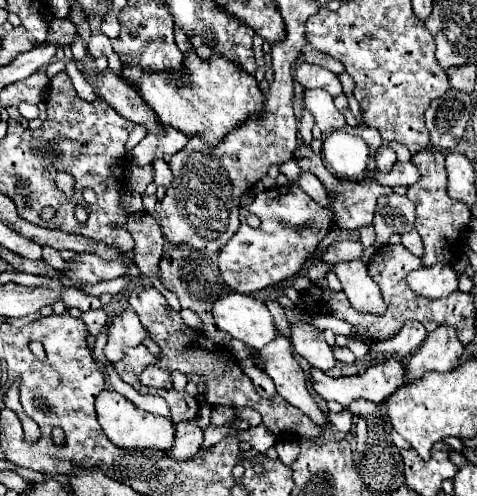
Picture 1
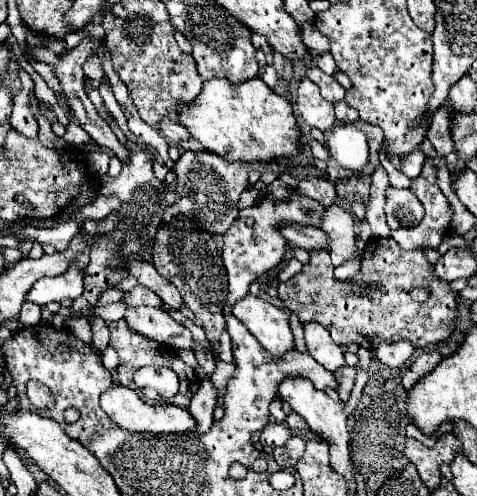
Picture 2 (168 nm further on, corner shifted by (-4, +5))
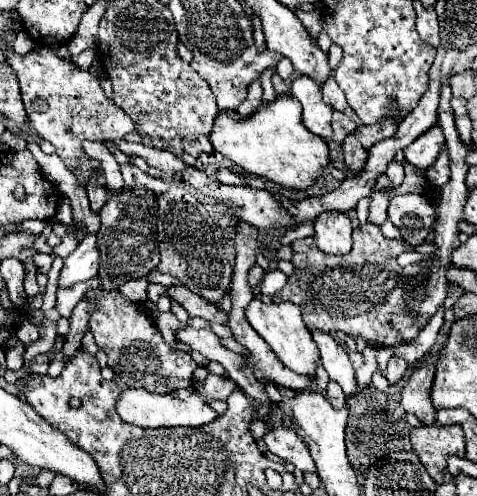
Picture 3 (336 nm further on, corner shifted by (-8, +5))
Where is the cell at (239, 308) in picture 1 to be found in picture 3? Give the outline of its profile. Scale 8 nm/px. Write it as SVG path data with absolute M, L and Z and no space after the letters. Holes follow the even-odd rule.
M260 299L250 301L250 305L246 307L246 319L248 323L254 327L254 331L270 345L270 349L276 353L276 357L294 373L302 373L302 375L312 375L316 371L316 361L318 361L318 349L316 343L312 341L312 335L308 331L308 327L302 321L300 315L300 307L286 301L286 303L262 303Z

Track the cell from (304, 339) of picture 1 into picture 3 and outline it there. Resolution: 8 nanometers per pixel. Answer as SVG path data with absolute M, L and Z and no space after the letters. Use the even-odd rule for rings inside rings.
M312 331L312 339L318 345L320 351L320 359L324 369L328 371L330 379L336 381L342 391L346 391L346 395L354 395L356 393L356 377L354 377L354 367L348 361L346 351L342 349L342 345L338 345L328 333L324 331Z

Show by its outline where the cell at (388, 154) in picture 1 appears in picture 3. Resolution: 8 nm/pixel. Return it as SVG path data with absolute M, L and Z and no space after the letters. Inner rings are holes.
M376 189L372 193L372 201L370 201L370 215L368 221L374 225L382 225L388 217L386 217L386 209L388 209L388 191L386 189Z

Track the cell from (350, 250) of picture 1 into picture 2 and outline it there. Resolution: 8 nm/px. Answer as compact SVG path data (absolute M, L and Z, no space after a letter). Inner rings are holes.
M282 223L280 233L284 235L286 241L300 249L328 249L328 237L324 231L312 225L300 225L300 223Z

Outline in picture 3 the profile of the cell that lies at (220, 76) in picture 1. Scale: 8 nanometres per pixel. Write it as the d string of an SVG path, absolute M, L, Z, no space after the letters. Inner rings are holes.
M276 95L274 101L262 103L248 117L240 117L238 111L220 111L208 139L218 153L244 171L266 177L288 189L310 187L330 161L326 141L304 127L300 103L290 95Z

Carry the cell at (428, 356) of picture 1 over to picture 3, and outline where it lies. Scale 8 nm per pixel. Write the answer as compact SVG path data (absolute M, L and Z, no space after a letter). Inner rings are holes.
M422 365L414 369L414 373L406 381L400 395L400 403L406 409L406 413L414 413L426 425L432 425L436 421L436 415L434 415L436 411L430 401L430 387L434 381L434 371L436 371L434 365Z

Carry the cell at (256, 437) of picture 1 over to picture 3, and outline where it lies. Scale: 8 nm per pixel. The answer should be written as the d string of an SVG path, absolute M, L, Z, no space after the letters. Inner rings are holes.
M274 427L270 433L264 435L264 443L270 453L278 455L280 459L292 461L300 471L316 471L314 459L300 439L300 435L290 427Z

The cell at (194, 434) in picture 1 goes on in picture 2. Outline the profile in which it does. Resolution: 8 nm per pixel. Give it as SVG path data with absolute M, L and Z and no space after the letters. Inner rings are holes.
M202 379L198 391L192 395L192 401L190 401L190 407L188 407L192 417L198 421L198 427L196 427L198 433L206 433L212 427L212 423L214 423L212 413L214 413L216 405L218 405L216 387L212 385L210 379Z

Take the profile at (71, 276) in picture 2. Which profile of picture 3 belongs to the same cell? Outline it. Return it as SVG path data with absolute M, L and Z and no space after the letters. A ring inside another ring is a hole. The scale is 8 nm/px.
M88 235L78 243L74 253L70 253L64 259L64 267L58 277L58 287L68 289L80 281L92 279L98 275L98 267L100 267L100 257L96 249L96 237Z

